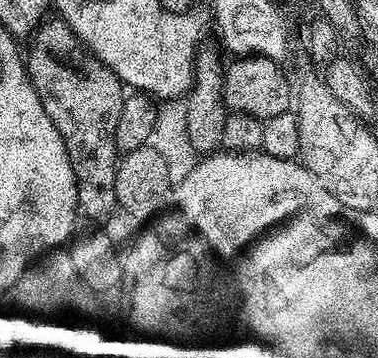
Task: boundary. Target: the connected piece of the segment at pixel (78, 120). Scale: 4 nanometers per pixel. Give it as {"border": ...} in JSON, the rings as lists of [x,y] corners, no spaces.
{"border":[[[62,18],[44,19],[30,37],[31,49],[26,49],[25,63],[32,86],[49,114],[49,122],[57,126],[57,134],[65,142],[69,162],[77,182],[77,202],[80,213],[91,222],[107,222],[117,212],[117,118],[125,85],[118,74],[98,60],[73,34]]]}

